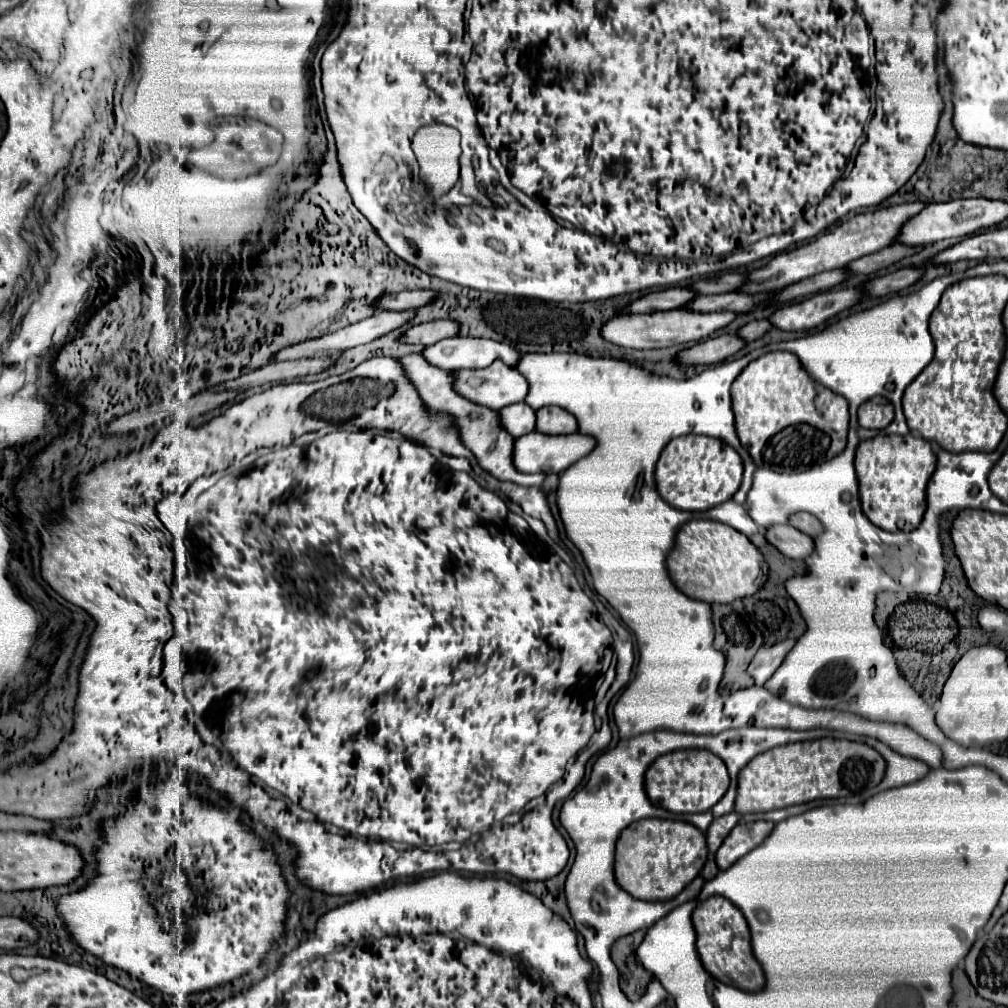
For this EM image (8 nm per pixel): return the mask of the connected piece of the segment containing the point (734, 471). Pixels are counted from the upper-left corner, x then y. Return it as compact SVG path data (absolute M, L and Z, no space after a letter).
M707 435L675 437L663 449L655 471L659 495L671 507L685 511L707 511L711 507L729 501L737 493L741 477L743 477L743 461L739 453L725 441Z

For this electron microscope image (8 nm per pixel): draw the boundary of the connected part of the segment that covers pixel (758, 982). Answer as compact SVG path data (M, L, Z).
M713 895L693 911L693 925L697 931L697 951L703 967L719 981L743 991L761 991L765 975L751 949L751 933L743 913L725 897Z

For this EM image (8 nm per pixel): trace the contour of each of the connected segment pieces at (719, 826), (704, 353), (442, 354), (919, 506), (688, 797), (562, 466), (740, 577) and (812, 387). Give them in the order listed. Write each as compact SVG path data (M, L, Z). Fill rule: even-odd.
M729 813L729 815L723 815L723 817L717 817L711 827L707 829L707 847L709 847L709 853L717 853L717 849L721 847L721 843L725 841L725 837L731 833L731 829L741 821L741 815L739 813Z
M733 333L727 335L719 335L715 339L707 339L691 349L681 351L679 361L683 363L705 363L705 365L713 365L713 363L721 363L727 357L735 355L737 351L741 351L745 347L745 341Z
M451 337L443 339L435 345L425 347L423 355L431 365L439 365L441 369L485 369L495 359L501 359L509 367L517 367L521 353L505 343L483 339L483 337Z
M877 435L861 441L855 453L861 505L867 519L885 531L913 531L927 511L927 483L935 473L937 457L931 443L913 435Z
M679 749L661 755L645 773L645 791L653 805L673 813L709 811L729 789L729 773L721 757L707 749Z
M531 431L515 441L513 463L521 473L563 473L571 463L579 461L581 457L589 455L595 449L595 439L583 433L571 435L545 435L539 431Z
M695 519L679 529L675 549L667 557L667 569L685 595L705 603L731 603L755 595L765 585L765 559L761 551L747 535L709 519Z
M789 351L765 353L751 361L735 379L731 397L737 437L761 469L805 471L831 461L847 447L847 399L817 383Z

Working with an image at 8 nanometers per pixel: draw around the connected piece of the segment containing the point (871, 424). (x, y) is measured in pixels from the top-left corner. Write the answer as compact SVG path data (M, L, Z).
M873 397L859 407L859 425L865 429L885 429L893 421L893 405L885 397Z

